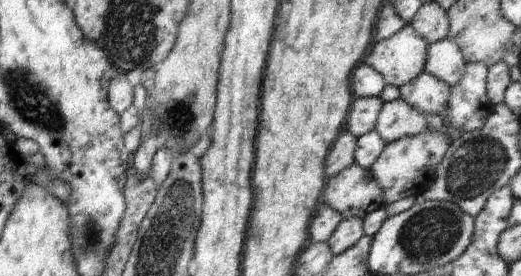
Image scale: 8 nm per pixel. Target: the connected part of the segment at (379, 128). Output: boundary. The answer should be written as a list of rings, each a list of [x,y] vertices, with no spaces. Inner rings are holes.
[[[400,98],[382,105],[375,125],[375,132],[387,144],[403,137],[412,137],[428,132],[434,133],[434,131],[447,135],[450,141],[462,137],[462,133],[458,133],[440,115],[422,113]]]

